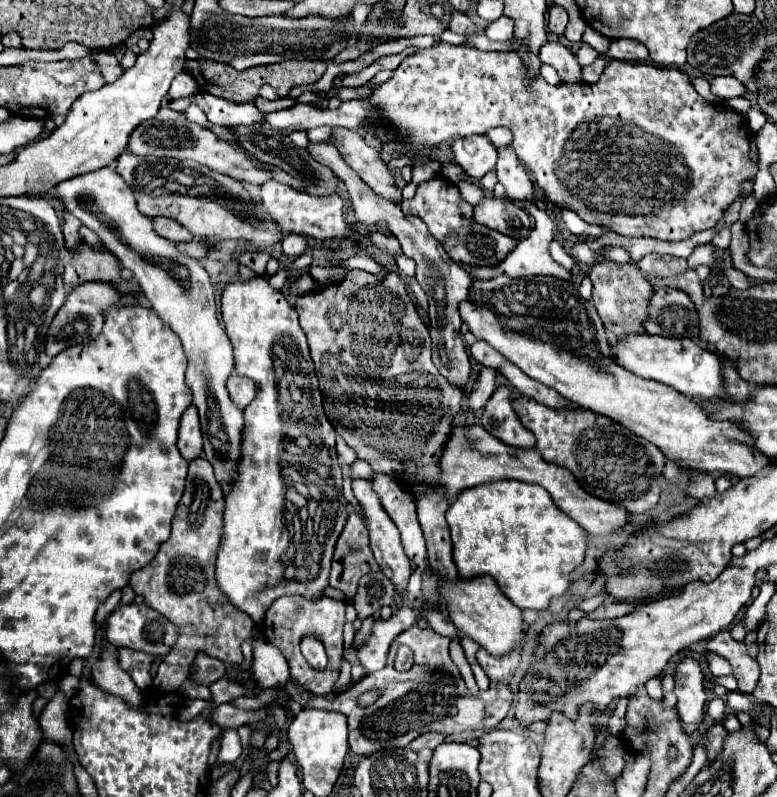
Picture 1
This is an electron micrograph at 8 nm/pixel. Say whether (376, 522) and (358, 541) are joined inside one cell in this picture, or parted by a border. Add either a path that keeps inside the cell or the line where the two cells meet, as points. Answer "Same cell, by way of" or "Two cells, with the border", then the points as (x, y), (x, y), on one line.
Two cells, with the border (362, 517), (368, 528), (372, 553), (381, 570)

